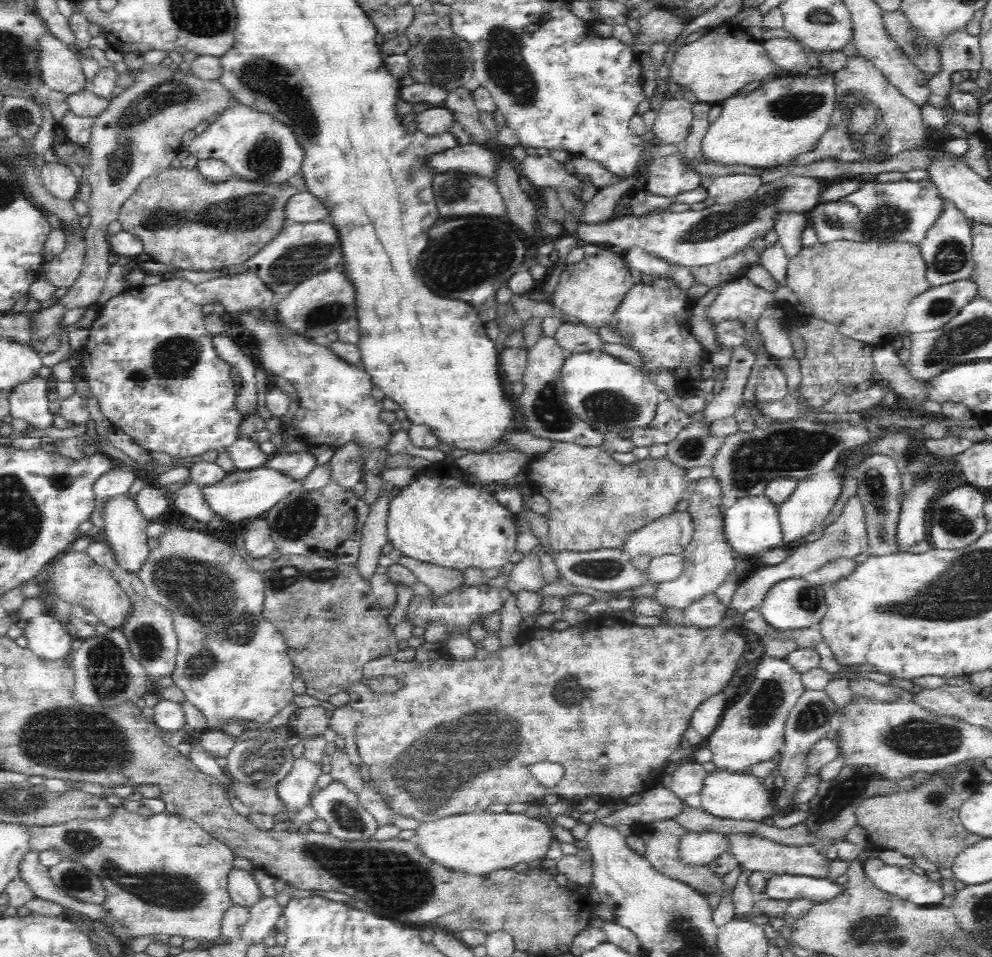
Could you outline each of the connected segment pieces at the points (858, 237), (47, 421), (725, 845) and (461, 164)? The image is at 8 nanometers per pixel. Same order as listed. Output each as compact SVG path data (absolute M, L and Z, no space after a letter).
M926 179L917 182L906 180L880 183L876 181L861 182L859 189L843 196L840 202L850 202L858 208L858 216L852 220L852 226L840 226L836 216L836 201L820 202L807 217L816 231L818 242L826 244L834 241L854 242L909 242L920 244L930 226L942 214L943 198L937 186Z
M38 376L11 388L9 414L12 418L22 418L38 430L46 430L60 423L49 411L47 380Z
M719 832L686 833L678 845L679 857L687 864L708 864L725 852L729 852L729 840Z
M474 143L459 144L445 152L438 152L438 154L430 156L426 163L434 171L434 174L442 174L449 170L460 170L466 172L466 174L488 177L495 184L496 155Z

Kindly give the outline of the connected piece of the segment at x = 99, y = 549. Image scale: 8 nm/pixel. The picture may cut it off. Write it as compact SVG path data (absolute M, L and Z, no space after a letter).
M91 542L85 553L98 565L110 571L110 574L116 579L116 582L126 592L129 600L132 602L133 610L130 617L122 626L123 633L127 638L129 649L138 659L138 662L144 667L146 676L150 681L159 682L165 676L171 676L174 672L177 659L177 636L174 632L173 620L170 612L158 606L146 595L144 585L139 575L120 569L114 559L114 553L107 544L102 542Z

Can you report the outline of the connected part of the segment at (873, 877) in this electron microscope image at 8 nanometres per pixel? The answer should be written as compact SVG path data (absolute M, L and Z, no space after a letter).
M878 855L864 860L862 867L876 888L902 900L921 906L937 906L945 896L940 882L930 880L926 874L918 875L911 868L886 865Z

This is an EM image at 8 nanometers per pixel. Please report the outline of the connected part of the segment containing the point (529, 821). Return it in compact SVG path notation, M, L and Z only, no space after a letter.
M474 811L450 815L438 820L420 822L413 838L420 852L432 862L448 870L466 874L490 874L502 868L512 869L520 862L544 860L551 842L555 839L549 821L541 817L528 817L520 813L490 813Z

